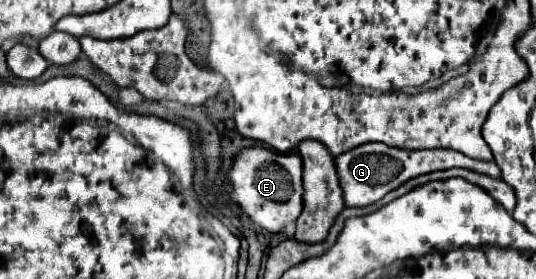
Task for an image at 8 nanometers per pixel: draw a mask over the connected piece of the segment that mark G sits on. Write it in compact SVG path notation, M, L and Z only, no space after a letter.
M368 142L364 146L356 146L338 158L334 158L336 170L340 176L340 186L344 190L344 202L346 206L368 206L378 202L382 196L386 196L390 190L402 186L410 178L430 174L436 170L448 170L448 168L468 168L472 172L480 172L486 176L496 176L500 178L500 168L498 164L484 162L484 160L474 160L468 158L462 152L448 150L448 148L436 148L436 150L402 150L402 148L392 148L382 142Z

